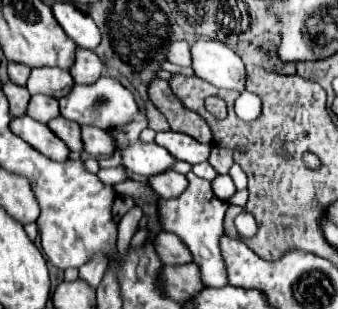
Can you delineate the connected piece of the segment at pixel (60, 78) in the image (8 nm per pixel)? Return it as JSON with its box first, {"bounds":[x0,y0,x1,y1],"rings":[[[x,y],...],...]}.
{"bounds":[26,68,74,98],"rings":[[[32,68],[26,84],[30,94],[46,94],[54,98],[62,98],[72,86],[74,80],[70,72],[62,68]]]}

